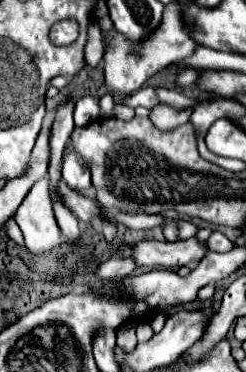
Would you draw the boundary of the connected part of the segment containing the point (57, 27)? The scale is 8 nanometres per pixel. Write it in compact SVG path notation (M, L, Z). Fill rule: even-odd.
M76 19L58 21L50 29L50 41L54 45L70 45L70 43L74 43L74 37L78 37L78 21Z

